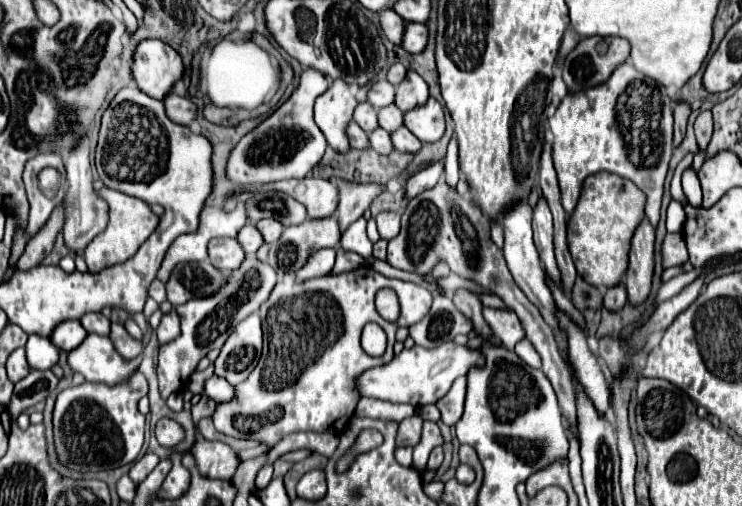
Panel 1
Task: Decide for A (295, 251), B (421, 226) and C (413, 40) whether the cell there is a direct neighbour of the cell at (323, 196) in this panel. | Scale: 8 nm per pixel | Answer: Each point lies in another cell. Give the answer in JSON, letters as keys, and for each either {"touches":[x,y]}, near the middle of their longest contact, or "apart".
{"A":{"touches":[320,218]},"B":"apart","C":"apart"}

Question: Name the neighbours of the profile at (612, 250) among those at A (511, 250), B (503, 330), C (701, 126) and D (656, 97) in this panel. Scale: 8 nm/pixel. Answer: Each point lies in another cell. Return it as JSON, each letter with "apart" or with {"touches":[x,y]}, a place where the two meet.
{"A":"apart","B":"apart","C":"apart","D":{"touches":[619,176]}}

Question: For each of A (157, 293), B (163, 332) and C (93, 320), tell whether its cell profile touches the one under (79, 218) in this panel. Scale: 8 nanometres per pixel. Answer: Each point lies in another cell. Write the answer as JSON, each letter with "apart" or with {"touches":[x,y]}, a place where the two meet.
{"A":"apart","B":"apart","C":"apart"}

